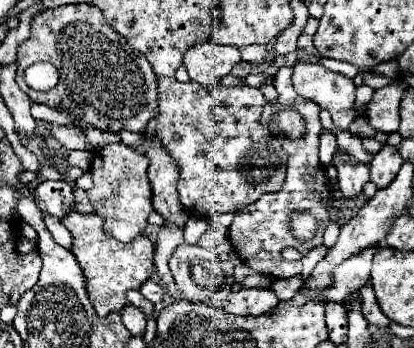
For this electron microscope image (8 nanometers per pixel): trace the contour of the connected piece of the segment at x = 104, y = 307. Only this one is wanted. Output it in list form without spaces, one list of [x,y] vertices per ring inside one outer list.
[[[71,212],[63,220],[65,228],[73,234],[73,248],[77,262],[81,264],[87,278],[87,292],[99,316],[107,316],[111,312],[121,312],[127,306],[127,290],[139,290],[143,282],[147,282],[155,272],[155,246],[147,236],[137,236],[131,242],[119,242],[117,238],[105,232],[105,222],[95,214],[79,214]]]

